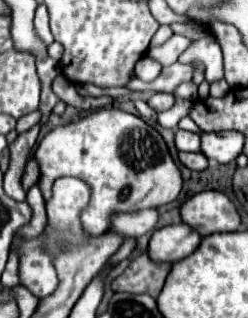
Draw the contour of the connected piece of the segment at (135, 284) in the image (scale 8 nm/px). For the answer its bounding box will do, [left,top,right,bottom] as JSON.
[112,251,170,297]

